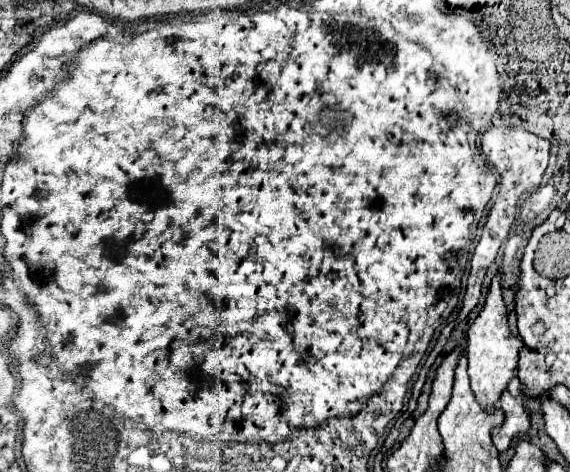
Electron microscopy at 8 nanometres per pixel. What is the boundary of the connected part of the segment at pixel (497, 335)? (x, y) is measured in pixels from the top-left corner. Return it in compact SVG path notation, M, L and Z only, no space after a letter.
M500 274L492 280L486 304L474 324L468 330L468 346L466 346L466 356L468 356L468 374L470 374L470 384L476 394L476 400L488 408L496 406L500 400L500 394L508 388L508 382L516 376L516 366L518 366L518 352L524 346L522 338L512 336L508 328L508 312L506 304L502 300L502 288L500 288Z

